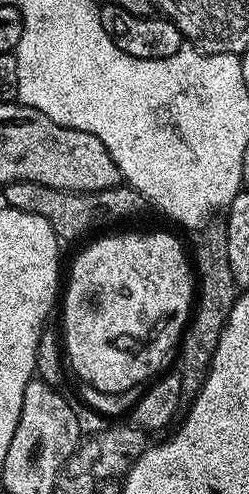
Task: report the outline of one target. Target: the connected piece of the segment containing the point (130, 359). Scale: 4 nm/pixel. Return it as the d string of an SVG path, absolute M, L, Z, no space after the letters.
M115 233L85 246L76 255L71 265L71 282L66 282L61 293L61 341L69 369L79 369L99 389L127 389L139 377L150 382L160 372L171 348L180 344L195 300L196 278L188 250L186 253L171 233Z

